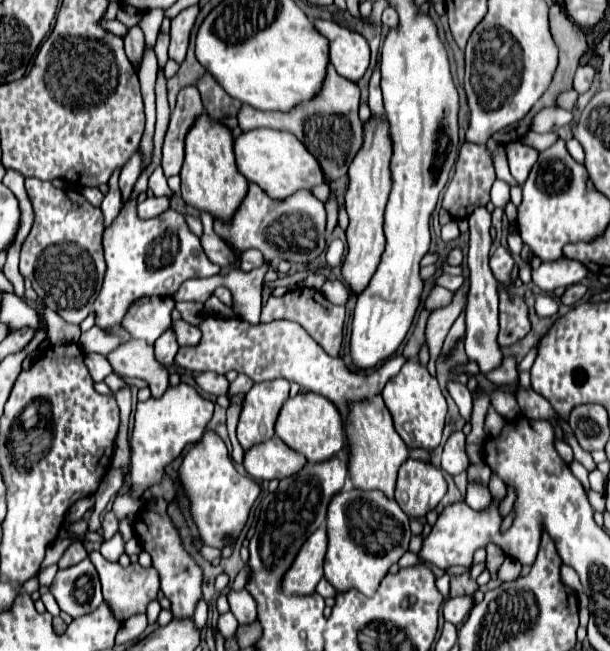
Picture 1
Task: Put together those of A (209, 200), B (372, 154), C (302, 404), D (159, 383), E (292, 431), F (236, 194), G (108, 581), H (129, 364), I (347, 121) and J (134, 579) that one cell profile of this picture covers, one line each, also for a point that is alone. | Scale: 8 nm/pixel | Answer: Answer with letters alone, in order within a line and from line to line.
A F
B
C E
D H
G J
I

